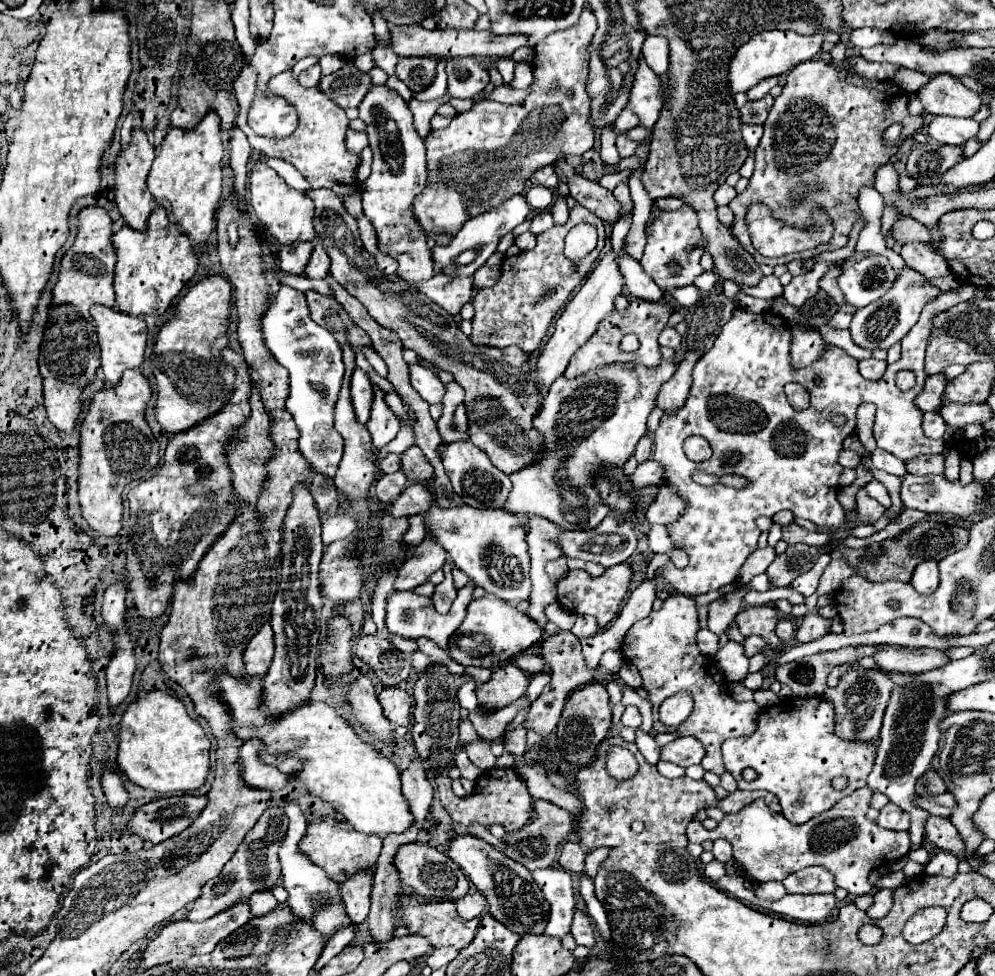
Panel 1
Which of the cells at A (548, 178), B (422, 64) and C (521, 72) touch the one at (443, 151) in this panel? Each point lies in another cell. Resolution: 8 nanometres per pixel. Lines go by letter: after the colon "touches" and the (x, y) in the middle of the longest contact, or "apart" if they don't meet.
A: touches (539, 168)
B: apart
C: touches (533, 76)

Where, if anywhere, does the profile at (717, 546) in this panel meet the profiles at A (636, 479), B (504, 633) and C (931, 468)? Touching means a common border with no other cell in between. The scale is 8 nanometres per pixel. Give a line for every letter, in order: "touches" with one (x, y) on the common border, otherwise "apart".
A: touches (661, 467)
B: apart
C: touches (923, 454)

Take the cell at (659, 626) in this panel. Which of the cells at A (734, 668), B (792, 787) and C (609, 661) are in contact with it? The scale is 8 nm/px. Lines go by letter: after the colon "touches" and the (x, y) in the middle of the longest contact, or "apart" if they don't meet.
A: touches (718, 671)
B: touches (736, 737)
C: touches (622, 655)

